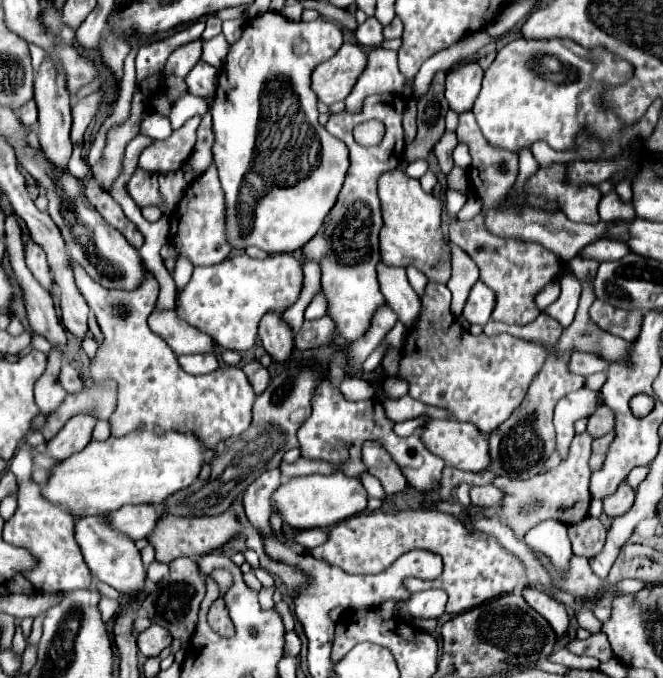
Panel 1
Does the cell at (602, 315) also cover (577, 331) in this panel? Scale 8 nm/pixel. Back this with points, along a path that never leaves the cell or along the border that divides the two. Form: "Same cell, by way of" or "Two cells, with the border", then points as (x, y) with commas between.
Two cells, with the border (596, 300), (589, 309), (590, 318), (602, 330), (630, 342)

